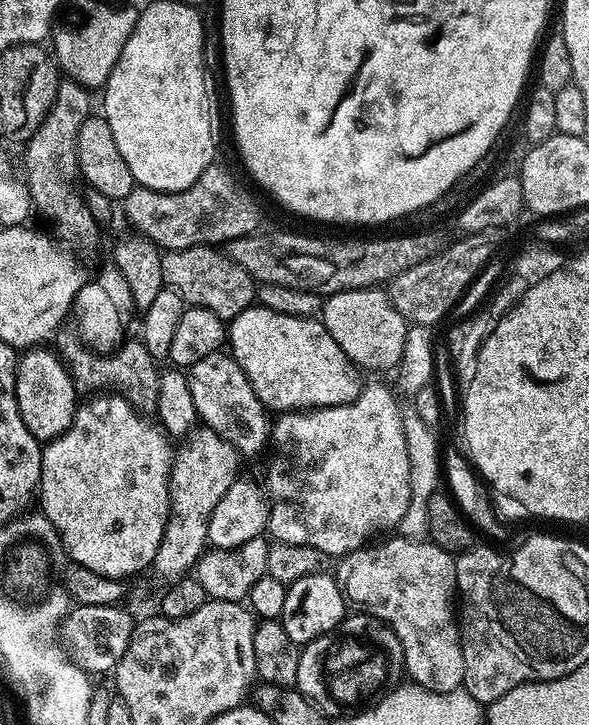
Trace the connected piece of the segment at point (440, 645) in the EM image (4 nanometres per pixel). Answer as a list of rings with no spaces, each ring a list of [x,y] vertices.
[[[393,535],[393,540],[388,540],[385,544],[380,544],[377,548],[365,546],[356,548],[346,556],[339,557],[340,564],[334,569],[336,583],[344,590],[344,599],[349,605],[357,604],[357,609],[366,610],[367,615],[383,622],[387,627],[394,630],[394,634],[400,640],[400,645],[404,651],[404,671],[410,677],[411,683],[419,686],[425,692],[455,692],[463,685],[464,682],[464,659],[462,658],[462,646],[460,645],[460,626],[458,623],[458,612],[454,607],[454,597],[457,595],[456,590],[456,562],[453,553],[442,550],[438,545],[429,542],[427,539],[407,540],[405,536]]]

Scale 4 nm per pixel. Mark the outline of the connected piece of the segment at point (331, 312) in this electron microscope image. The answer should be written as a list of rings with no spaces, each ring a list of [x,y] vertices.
[[[383,287],[351,288],[334,293],[323,301],[320,321],[353,365],[364,370],[393,369],[399,365],[409,325]]]

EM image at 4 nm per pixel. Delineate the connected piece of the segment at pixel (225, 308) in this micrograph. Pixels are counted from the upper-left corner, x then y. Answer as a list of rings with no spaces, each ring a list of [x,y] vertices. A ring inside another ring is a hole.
[[[199,244],[193,248],[183,248],[173,252],[165,251],[162,258],[164,283],[177,292],[185,305],[193,308],[205,308],[225,322],[230,322],[242,310],[253,307],[256,300],[257,281],[253,280],[242,266],[230,262],[219,247]]]

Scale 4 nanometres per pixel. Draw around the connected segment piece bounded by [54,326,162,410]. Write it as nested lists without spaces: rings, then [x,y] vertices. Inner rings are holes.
[[[61,327],[54,337],[54,348],[62,357],[67,369],[76,381],[76,391],[80,394],[96,394],[101,390],[115,390],[124,399],[135,405],[138,410],[155,409],[160,389],[161,369],[143,339],[125,339],[111,351],[99,351],[89,346],[75,327]],[[148,408],[148,409],[144,409]]]

